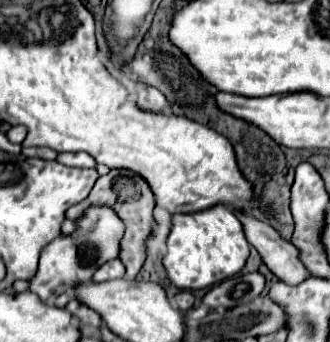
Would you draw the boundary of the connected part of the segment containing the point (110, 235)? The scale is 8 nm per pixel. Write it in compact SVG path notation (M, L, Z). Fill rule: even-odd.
M90 205L86 213L76 221L76 231L70 235L60 235L48 243L40 255L40 265L30 281L30 291L36 293L42 301L58 297L74 287L74 283L90 281L96 269L112 259L120 257L120 239L124 237L126 225L108 205Z

